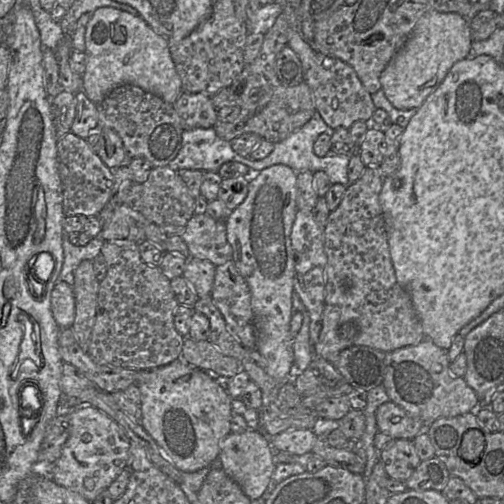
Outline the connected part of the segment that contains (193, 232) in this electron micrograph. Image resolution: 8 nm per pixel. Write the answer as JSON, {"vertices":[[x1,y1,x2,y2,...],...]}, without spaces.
{"vertices":[[206,213,194,214,180,235,186,243,191,258,208,260,215,266,232,260,232,247,227,241,225,220,217,220]]}

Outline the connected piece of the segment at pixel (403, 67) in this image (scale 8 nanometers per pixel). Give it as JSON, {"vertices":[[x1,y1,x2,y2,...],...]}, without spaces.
{"vertices":[[429,11,417,22,408,40,380,76,381,90,397,109,418,109,443,82,455,63,467,58,472,45,470,21,454,12]]}

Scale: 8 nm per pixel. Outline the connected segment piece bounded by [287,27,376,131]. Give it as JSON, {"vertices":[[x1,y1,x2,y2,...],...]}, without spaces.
{"vertices":[[297,27,290,29,287,46,298,56,302,69,303,81,309,86,316,112,325,123,335,130,339,127,349,129,356,121,370,122,376,107,371,94,366,91,355,70,342,60,330,57,317,51,313,42,304,40,297,31]]}

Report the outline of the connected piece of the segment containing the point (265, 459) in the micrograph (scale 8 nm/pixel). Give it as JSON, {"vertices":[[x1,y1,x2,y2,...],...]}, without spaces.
{"vertices":[[250,430,243,433,230,433,228,434,221,443,219,459,221,461,222,469,230,476,235,482,239,484,243,492,251,499,259,499,265,492,268,484,272,479,274,472,274,450,270,444,269,436,266,436,260,430]]}

